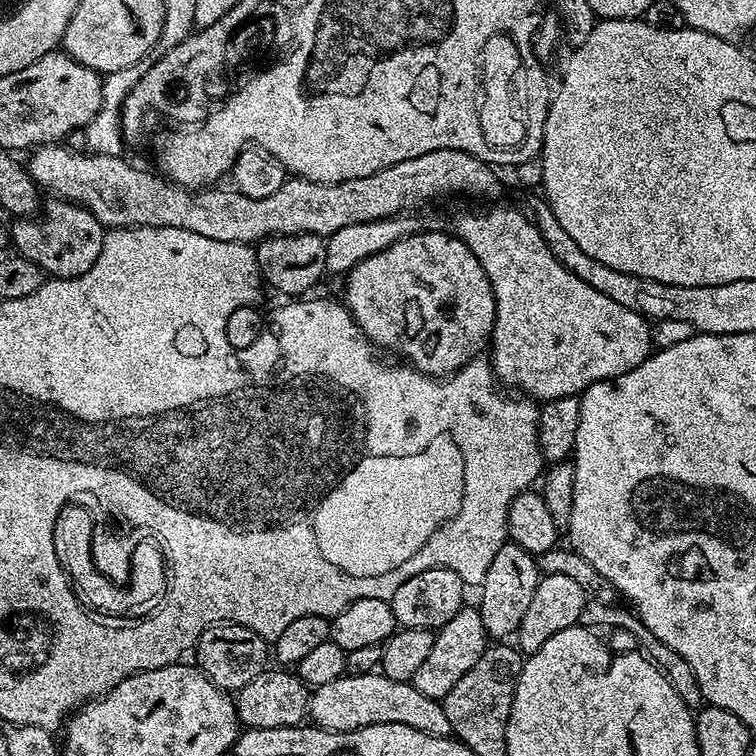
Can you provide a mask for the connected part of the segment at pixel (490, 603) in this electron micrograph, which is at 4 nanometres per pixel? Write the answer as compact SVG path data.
M505 542L502 550L494 554L494 562L490 562L490 570L486 570L486 578L478 586L480 592L478 607L482 626L493 641L500 642L505 638L515 637L522 618L526 615L526 609L534 598L534 590L538 590L541 575L536 557L522 550L522 546Z

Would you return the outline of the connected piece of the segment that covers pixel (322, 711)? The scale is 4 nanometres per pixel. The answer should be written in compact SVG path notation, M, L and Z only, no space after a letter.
M379 671L349 676L340 676L334 682L326 682L326 686L318 686L311 693L308 702L308 716L311 723L335 732L353 732L362 726L374 726L374 722L402 722L402 726L414 726L414 730L422 730L422 734L435 736L452 736L450 718L446 718L446 710L441 701L426 698L407 680L386 678Z

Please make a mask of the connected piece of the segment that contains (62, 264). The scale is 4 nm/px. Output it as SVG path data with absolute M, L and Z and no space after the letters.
M52 198L49 201L49 204L47 201L43 205L39 213L40 220L20 218L11 225L11 247L19 255L37 264L49 277L58 280L78 278L86 274L86 270L90 270L94 262L98 262L106 229L98 222L98 218L94 218L81 204L59 198Z

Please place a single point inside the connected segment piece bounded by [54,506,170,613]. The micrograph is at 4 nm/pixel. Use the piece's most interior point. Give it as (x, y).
(150, 574)

